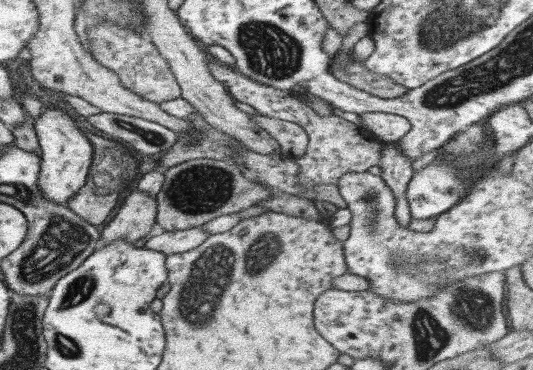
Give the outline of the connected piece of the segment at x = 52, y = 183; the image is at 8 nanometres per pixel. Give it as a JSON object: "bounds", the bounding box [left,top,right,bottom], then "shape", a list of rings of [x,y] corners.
{"bounds":[34,108,94,204],"shape":[[[58,108],[43,110],[40,116],[34,119],[34,128],[41,146],[38,187],[42,189],[42,195],[48,201],[67,204],[68,199],[76,194],[76,191],[80,190],[87,181],[92,158],[94,158],[94,145],[84,135],[76,120]]]}

